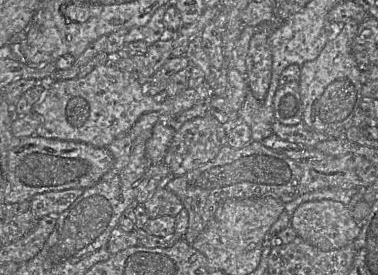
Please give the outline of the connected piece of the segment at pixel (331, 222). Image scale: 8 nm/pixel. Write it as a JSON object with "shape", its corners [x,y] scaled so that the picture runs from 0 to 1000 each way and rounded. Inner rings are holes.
{"shape":[[[833,727],[794,742],[767,793],[767,822],[820,891],[852,909],[899,905],[937,880],[955,844],[950,815],[915,745],[884,727]]]}

